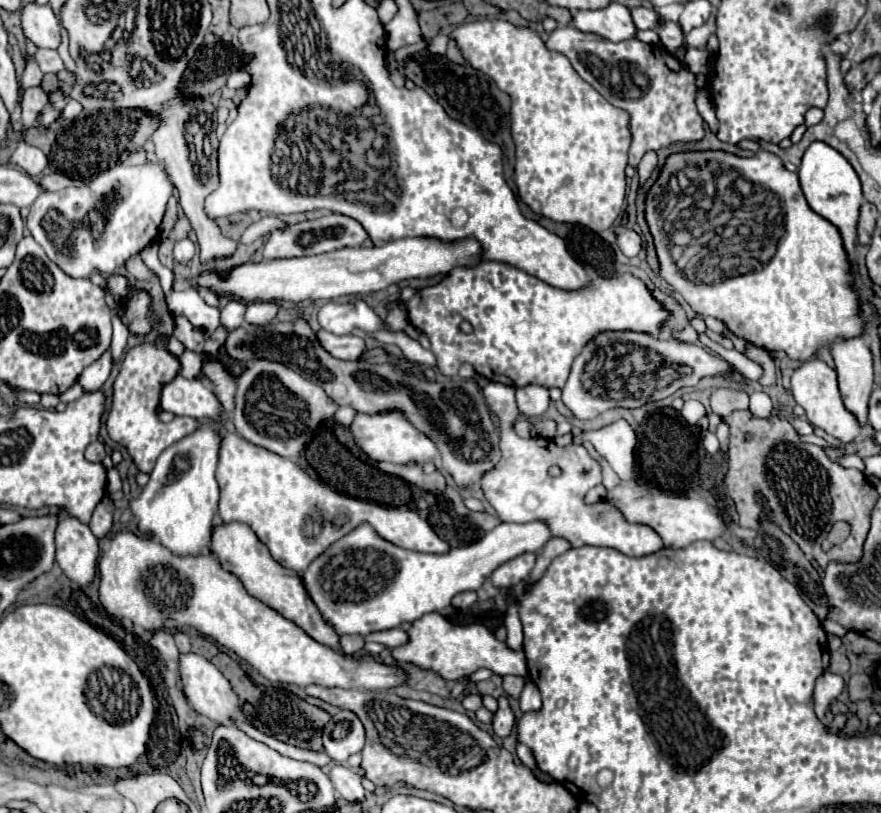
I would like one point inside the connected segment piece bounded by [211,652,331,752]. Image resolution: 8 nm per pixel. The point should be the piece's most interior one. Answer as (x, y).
(283, 714)

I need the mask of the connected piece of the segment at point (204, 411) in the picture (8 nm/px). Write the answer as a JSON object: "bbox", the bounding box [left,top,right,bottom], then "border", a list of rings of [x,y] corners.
{"bbox":[159,374,221,420],"border":[[[181,374],[163,386],[159,406],[175,416],[191,416],[197,420],[211,420],[221,412],[219,400],[203,380],[187,380]]]}

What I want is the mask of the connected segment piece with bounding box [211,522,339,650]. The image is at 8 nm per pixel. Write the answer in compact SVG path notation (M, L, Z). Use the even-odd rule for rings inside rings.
M227 522L227 524L213 526L211 548L217 554L217 558L221 560L223 568L233 572L235 576L239 576L239 580L243 582L245 590L251 596L265 602L273 610L277 610L283 618L295 622L299 628L303 628L319 644L325 644L329 648L339 650L339 634L327 622L323 622L313 600L309 600L301 578L293 570L287 570L279 562L275 562L267 550L267 546L255 536L255 532L247 524Z

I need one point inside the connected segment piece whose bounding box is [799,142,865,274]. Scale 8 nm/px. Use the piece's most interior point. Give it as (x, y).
(833, 190)

